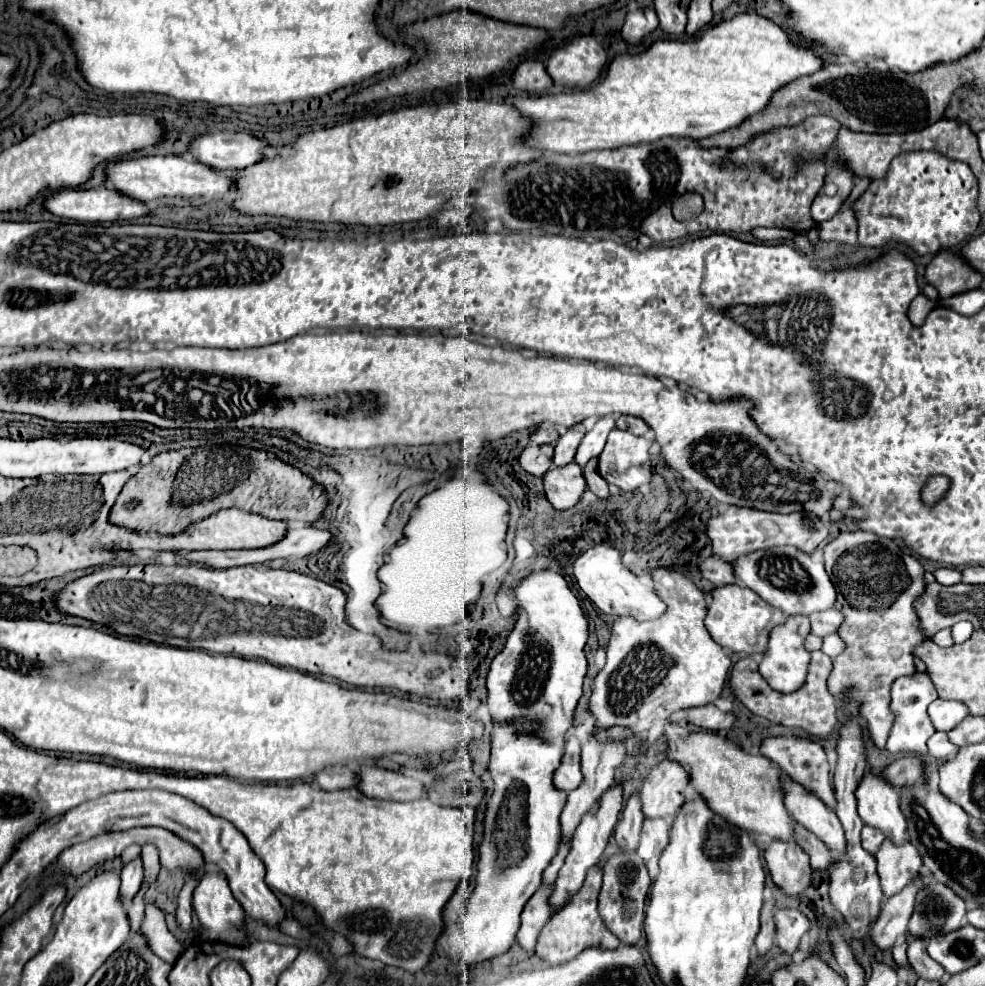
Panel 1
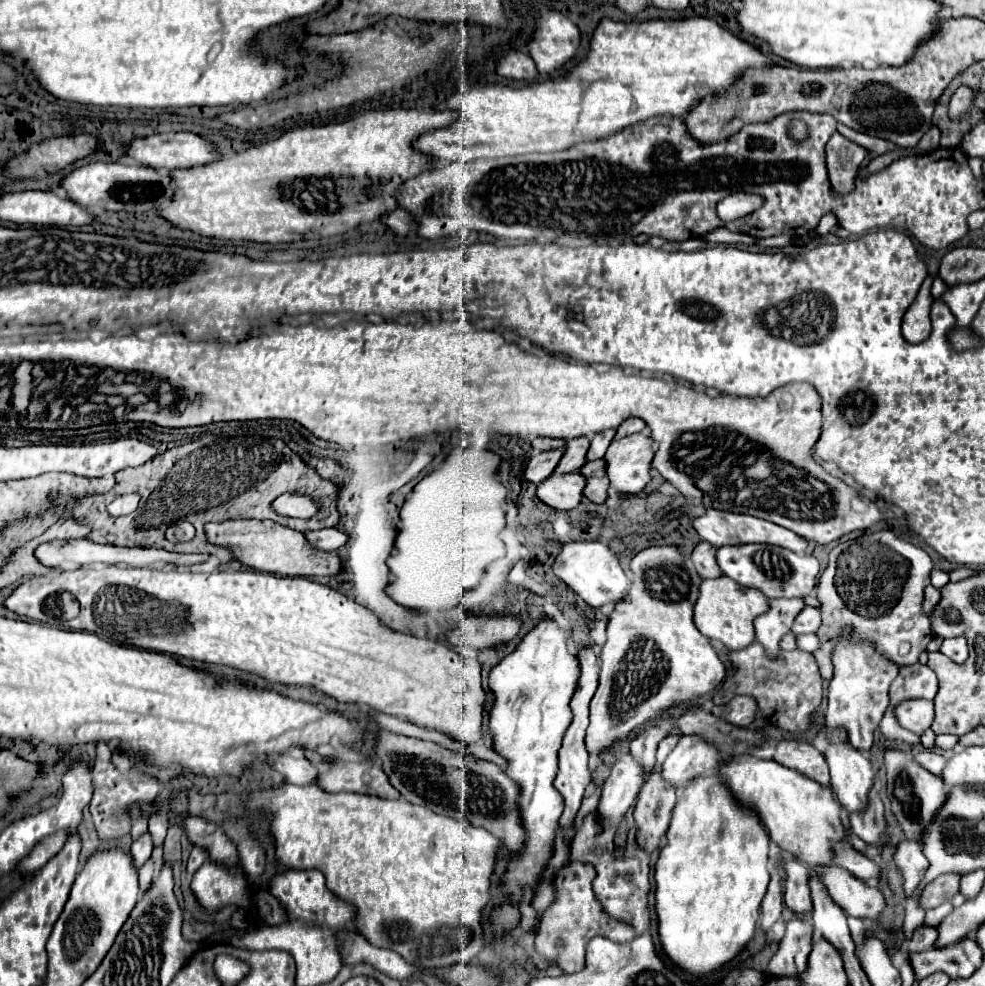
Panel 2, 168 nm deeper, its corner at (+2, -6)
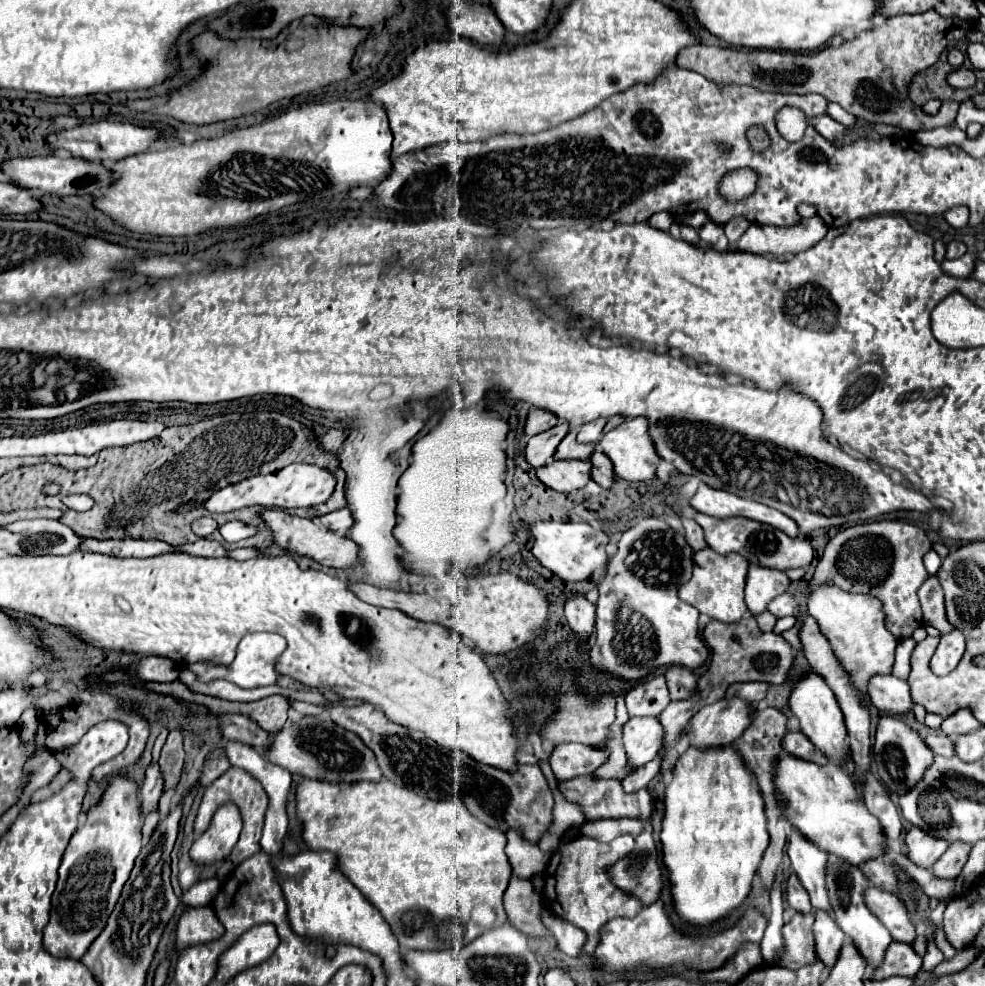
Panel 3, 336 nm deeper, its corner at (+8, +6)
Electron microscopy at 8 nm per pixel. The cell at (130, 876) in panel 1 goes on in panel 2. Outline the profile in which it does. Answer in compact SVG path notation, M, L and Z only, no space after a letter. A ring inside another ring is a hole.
M143 835L139 837L133 845L131 845L131 857L133 857L133 867L141 869L145 865L145 861L151 857L153 845L151 845L151 835Z

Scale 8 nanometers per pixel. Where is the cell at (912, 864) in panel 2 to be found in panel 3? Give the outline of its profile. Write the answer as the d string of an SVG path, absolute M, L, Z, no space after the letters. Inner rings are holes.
M913 827L907 833L905 841L909 847L909 859L925 869L933 867L935 861L949 849L949 843L943 843L943 839L927 835L927 831L923 831L921 827Z

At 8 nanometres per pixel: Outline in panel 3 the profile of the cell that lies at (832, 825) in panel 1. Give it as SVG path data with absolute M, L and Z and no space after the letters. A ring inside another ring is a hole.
M877 857L877 859L871 859L871 861L863 863L863 865L861 865L861 871L865 873L865 877L867 877L877 889L883 889L883 891L887 891L887 893L897 895L899 877L897 877L895 869L889 869L889 867L883 863L883 857Z

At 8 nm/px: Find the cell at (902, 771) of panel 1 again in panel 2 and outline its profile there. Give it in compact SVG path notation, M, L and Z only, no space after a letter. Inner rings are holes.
M919 751L915 755L915 761L921 763L921 767L925 767L933 775L941 775L941 769L945 765L945 757L941 757L941 755L933 753L933 751Z

